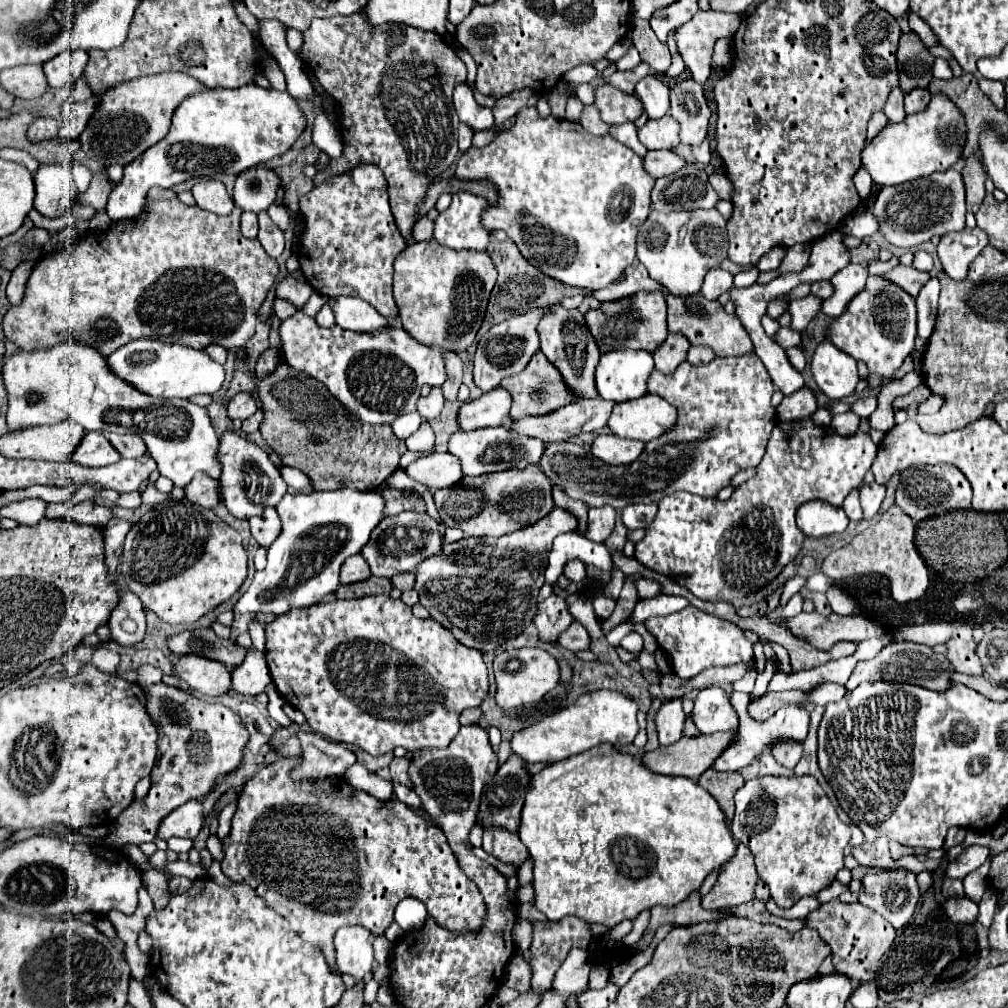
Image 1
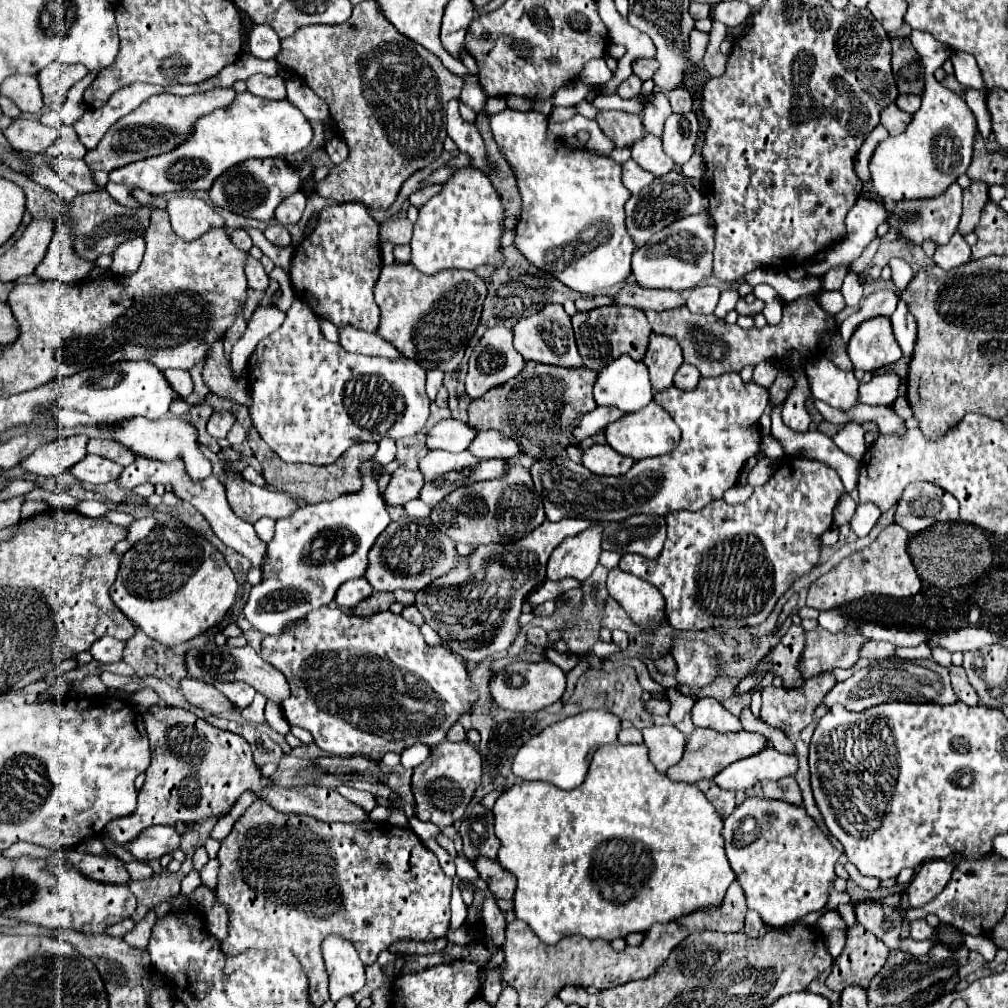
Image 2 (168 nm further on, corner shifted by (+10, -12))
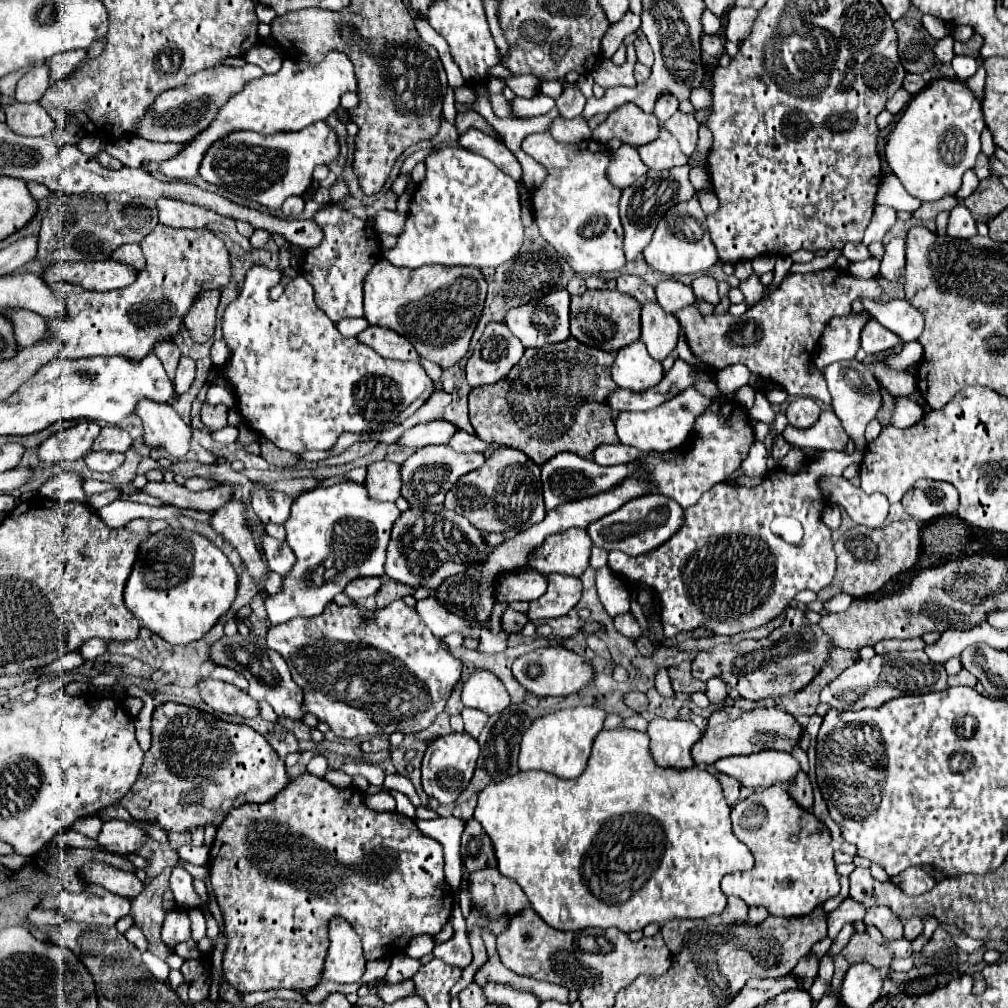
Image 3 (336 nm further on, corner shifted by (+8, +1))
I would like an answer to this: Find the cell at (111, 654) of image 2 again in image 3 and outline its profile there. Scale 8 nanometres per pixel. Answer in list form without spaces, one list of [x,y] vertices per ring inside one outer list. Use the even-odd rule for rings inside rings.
[[[90,638],[90,642],[84,642],[82,648],[80,648],[80,652],[82,652],[82,656],[84,656],[86,660],[96,658],[96,656],[104,654],[106,650],[108,650],[108,644],[106,644],[104,638]]]

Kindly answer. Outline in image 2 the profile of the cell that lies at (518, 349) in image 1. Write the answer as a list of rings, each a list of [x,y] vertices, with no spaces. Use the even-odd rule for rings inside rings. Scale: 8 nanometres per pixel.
[[[492,327],[484,333],[480,343],[474,347],[468,363],[468,377],[466,377],[466,393],[470,399],[482,397],[492,387],[504,385],[512,377],[516,377],[524,367],[522,355],[512,345],[512,329],[506,327]]]

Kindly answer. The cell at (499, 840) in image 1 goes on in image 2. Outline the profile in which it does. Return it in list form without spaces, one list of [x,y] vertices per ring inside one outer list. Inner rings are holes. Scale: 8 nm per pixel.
[[[478,857],[474,867],[480,873],[480,879],[484,879],[488,883],[488,889],[494,893],[496,899],[512,899],[514,897],[516,879],[512,877],[512,873],[504,871],[498,861]]]

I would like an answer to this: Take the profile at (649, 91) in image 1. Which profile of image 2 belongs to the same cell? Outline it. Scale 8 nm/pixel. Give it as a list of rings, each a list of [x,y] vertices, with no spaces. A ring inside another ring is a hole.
[[[656,93],[650,95],[650,99],[644,103],[644,111],[642,111],[642,123],[646,127],[648,133],[654,135],[662,135],[664,129],[664,121],[672,115],[670,103],[666,99],[664,93]]]

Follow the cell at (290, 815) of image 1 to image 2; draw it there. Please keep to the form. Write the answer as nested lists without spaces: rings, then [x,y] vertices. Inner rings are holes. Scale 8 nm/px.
[[[256,801],[252,803],[242,817],[236,819],[230,835],[220,841],[220,851],[218,851],[218,861],[220,861],[220,871],[218,871],[218,887],[216,887],[216,899],[228,909],[228,937],[220,941],[220,947],[224,949],[226,955],[240,955],[248,949],[260,949],[260,951],[270,951],[276,947],[288,947],[302,963],[306,975],[308,975],[308,1001],[316,1007],[326,1003],[330,999],[328,993],[328,973],[322,961],[322,951],[320,945],[326,935],[338,933],[352,941],[356,945],[356,951],[362,959],[364,965],[372,965],[378,959],[378,953],[388,949],[396,941],[432,941],[438,937],[444,937],[448,931],[450,923],[450,893],[454,887],[454,881],[444,875],[436,855],[424,847],[420,837],[410,829],[402,829],[396,825],[390,825],[386,821],[376,823],[376,821],[364,821],[360,825],[350,825],[350,823],[324,823],[308,815],[292,815],[292,813],[280,813],[274,811],[270,805]]]

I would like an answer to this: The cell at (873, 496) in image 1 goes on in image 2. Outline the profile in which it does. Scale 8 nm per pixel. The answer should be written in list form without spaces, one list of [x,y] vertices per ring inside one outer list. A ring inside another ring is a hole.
[[[860,503],[856,507],[856,513],[854,513],[852,521],[850,521],[852,531],[858,537],[866,537],[872,531],[872,527],[878,523],[880,515],[882,515],[882,511],[874,503]]]

